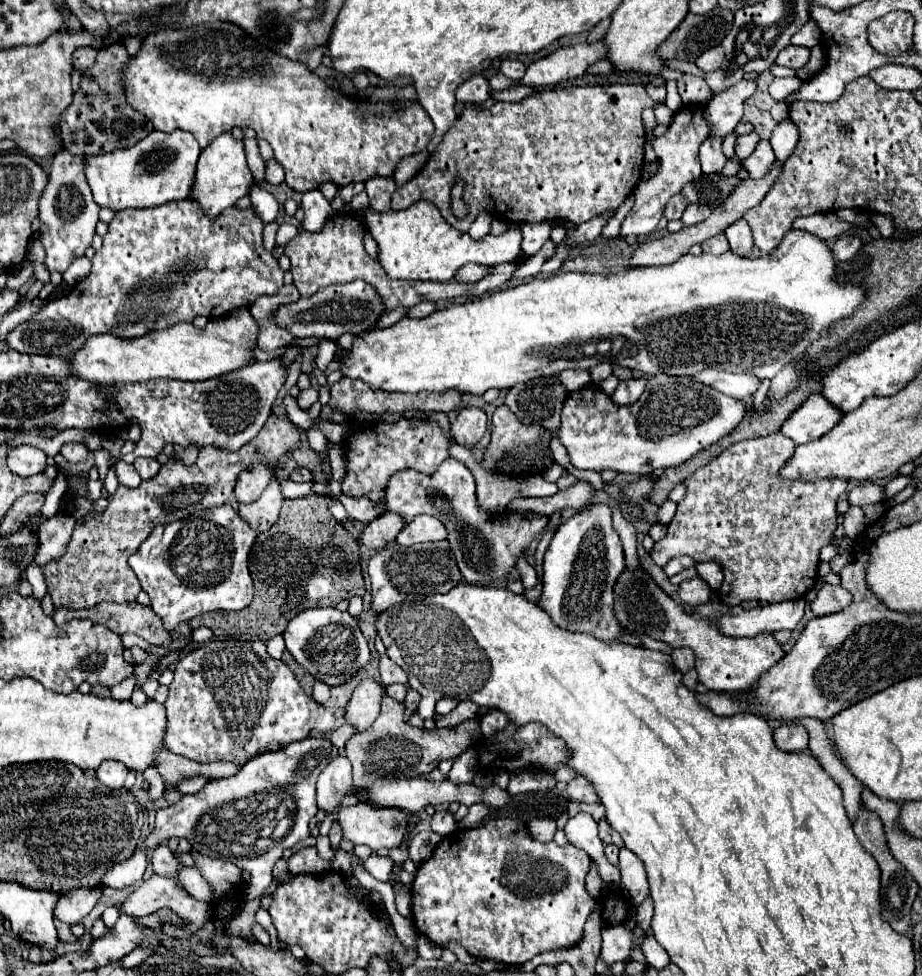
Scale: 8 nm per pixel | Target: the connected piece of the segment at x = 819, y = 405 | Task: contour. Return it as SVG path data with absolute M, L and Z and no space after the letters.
M810 394L798 410L794 410L782 424L782 434L794 440L794 444L806 444L826 434L842 418L840 410L824 402L820 394Z

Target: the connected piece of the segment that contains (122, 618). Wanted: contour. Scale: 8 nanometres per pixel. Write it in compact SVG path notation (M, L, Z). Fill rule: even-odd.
M102 602L88 610L72 610L72 608L56 608L54 622L64 624L74 618L90 618L96 624L106 626L116 634L134 632L152 646L166 646L172 640L172 634L164 628L162 618L152 612L150 606L142 606L138 602Z

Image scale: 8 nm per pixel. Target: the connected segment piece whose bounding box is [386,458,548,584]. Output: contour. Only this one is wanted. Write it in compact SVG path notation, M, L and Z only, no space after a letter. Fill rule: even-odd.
M446 458L432 474L418 470L396 472L386 486L386 510L400 514L404 522L412 522L420 514L430 514L444 522L450 532L448 542L456 556L458 568L464 580L470 584L512 576L516 558L524 554L530 540L548 524L548 518L536 518L534 514L480 514L476 504L474 476L466 464L454 458Z

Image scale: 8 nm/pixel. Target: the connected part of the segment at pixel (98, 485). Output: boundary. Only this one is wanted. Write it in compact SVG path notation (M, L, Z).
M89 480L86 494L84 494L84 497L95 501L102 496L103 488L104 483L102 480Z

